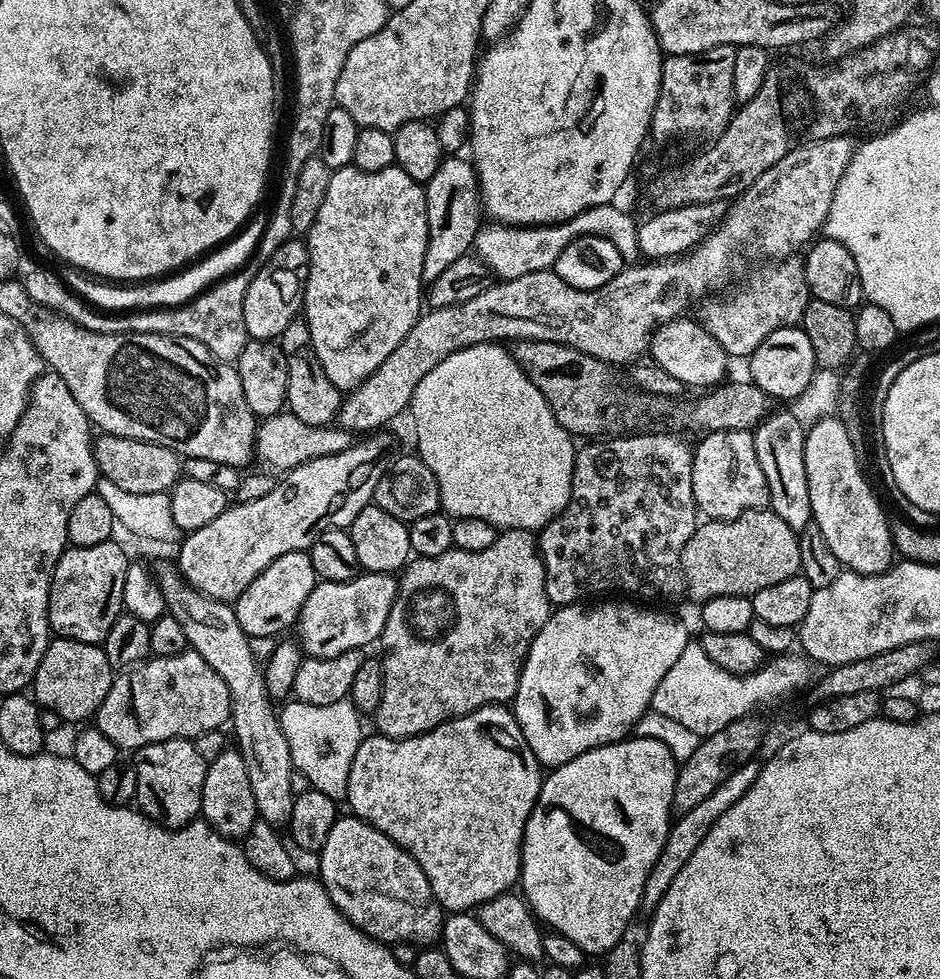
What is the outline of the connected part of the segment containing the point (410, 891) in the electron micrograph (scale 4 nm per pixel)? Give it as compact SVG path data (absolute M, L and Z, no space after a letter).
M351 814L341 815L334 822L334 826L330 826L330 834L319 850L318 859L321 880L319 883L322 888L324 883L324 888L332 899L329 900L331 907L339 910L341 916L367 936L393 946L401 941L432 942L441 935L446 913L434 898L430 882L426 874L422 874L422 866L418 866L418 862L414 862L410 853L398 847L389 836L382 834L374 825Z

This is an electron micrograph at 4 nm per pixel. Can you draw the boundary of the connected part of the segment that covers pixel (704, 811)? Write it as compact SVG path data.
M751 760L741 764L728 775L726 782L722 782L722 786L718 786L718 790L714 790L714 794L702 798L702 802L698 802L698 806L683 809L675 817L674 823L668 830L666 846L662 846L662 854L658 854L658 862L654 862L654 866L646 878L642 901L645 909L655 909L656 905L663 901L666 890L670 890L672 883L678 879L682 866L686 866L690 862L690 858L696 855L696 851L702 847L706 834L712 832L712 827L720 822L722 814L726 814L726 810L730 810L730 806L734 806L734 802L738 802L748 793L759 774L760 766L757 761Z

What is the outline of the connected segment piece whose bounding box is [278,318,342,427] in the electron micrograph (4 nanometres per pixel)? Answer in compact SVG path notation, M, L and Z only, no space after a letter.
M300 318L292 320L290 326L286 326L284 333L278 337L278 343L286 358L287 411L296 415L302 422L306 422L310 426L323 427L331 425L339 417L342 393L339 388L334 386L334 382L330 382L330 378L326 378L326 370L322 370L322 362L318 362L318 354L312 345L307 323Z

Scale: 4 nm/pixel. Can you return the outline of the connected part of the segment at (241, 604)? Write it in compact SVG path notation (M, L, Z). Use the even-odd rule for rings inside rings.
M307 551L282 554L282 558L274 558L240 597L234 601L236 617L242 630L250 638L256 636L279 637L288 627L295 625L300 618L300 611L306 598L316 589L318 577L312 565L311 555Z

